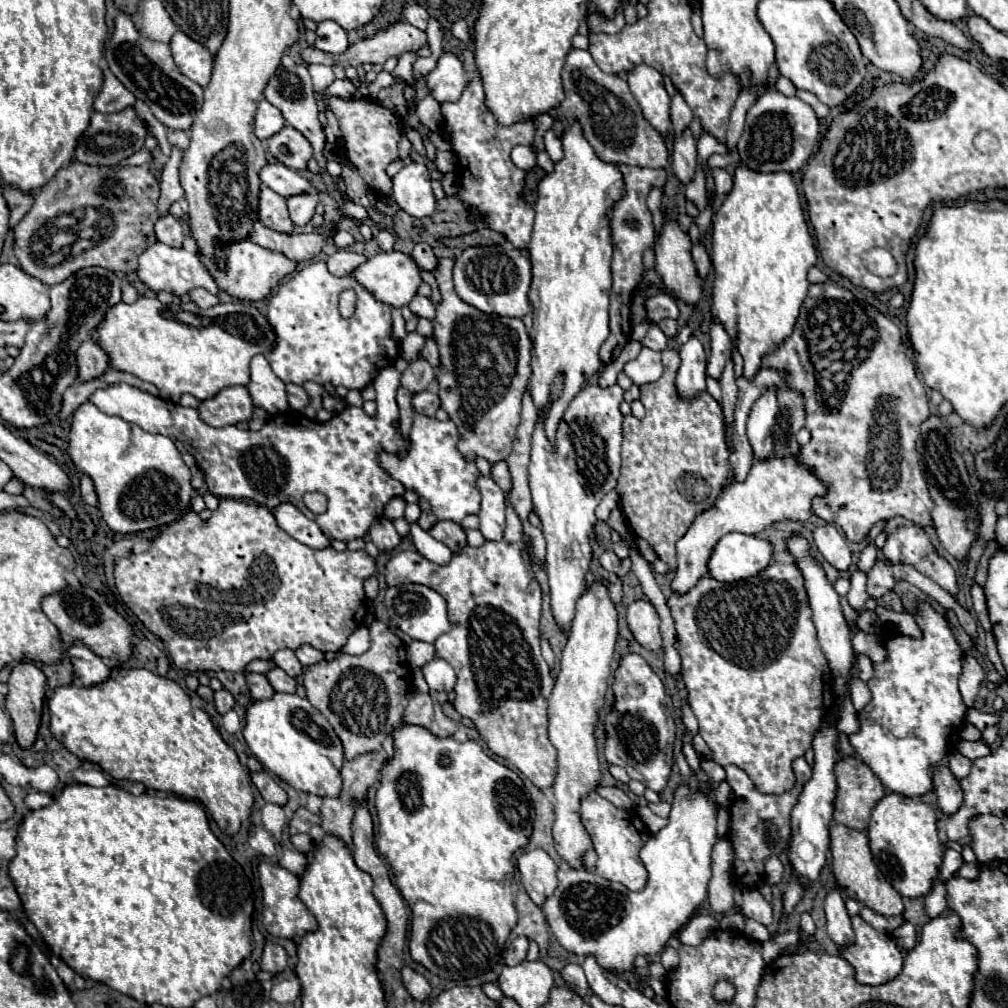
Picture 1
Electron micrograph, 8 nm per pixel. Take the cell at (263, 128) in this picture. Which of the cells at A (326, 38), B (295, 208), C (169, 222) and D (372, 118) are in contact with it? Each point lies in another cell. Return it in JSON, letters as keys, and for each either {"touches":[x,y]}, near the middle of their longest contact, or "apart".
{"A":"apart","B":"apart","C":"apart","D":"apart"}

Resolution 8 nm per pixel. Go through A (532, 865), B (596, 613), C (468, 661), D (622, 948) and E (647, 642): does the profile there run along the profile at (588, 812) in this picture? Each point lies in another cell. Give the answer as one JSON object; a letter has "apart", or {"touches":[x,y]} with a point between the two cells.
{"A":"apart","B":{"touches":[580,818]},"C":"apart","D":{"touches":[624,884]},"E":"apart"}

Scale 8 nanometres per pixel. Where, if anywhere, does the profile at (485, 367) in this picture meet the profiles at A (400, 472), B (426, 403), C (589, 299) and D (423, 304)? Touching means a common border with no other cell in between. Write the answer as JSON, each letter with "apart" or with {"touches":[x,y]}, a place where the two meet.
{"A":{"touches":[458,449]},"B":{"touches":[438,397]},"C":{"touches":[530,359]},"D":{"touches":[435,311]}}

